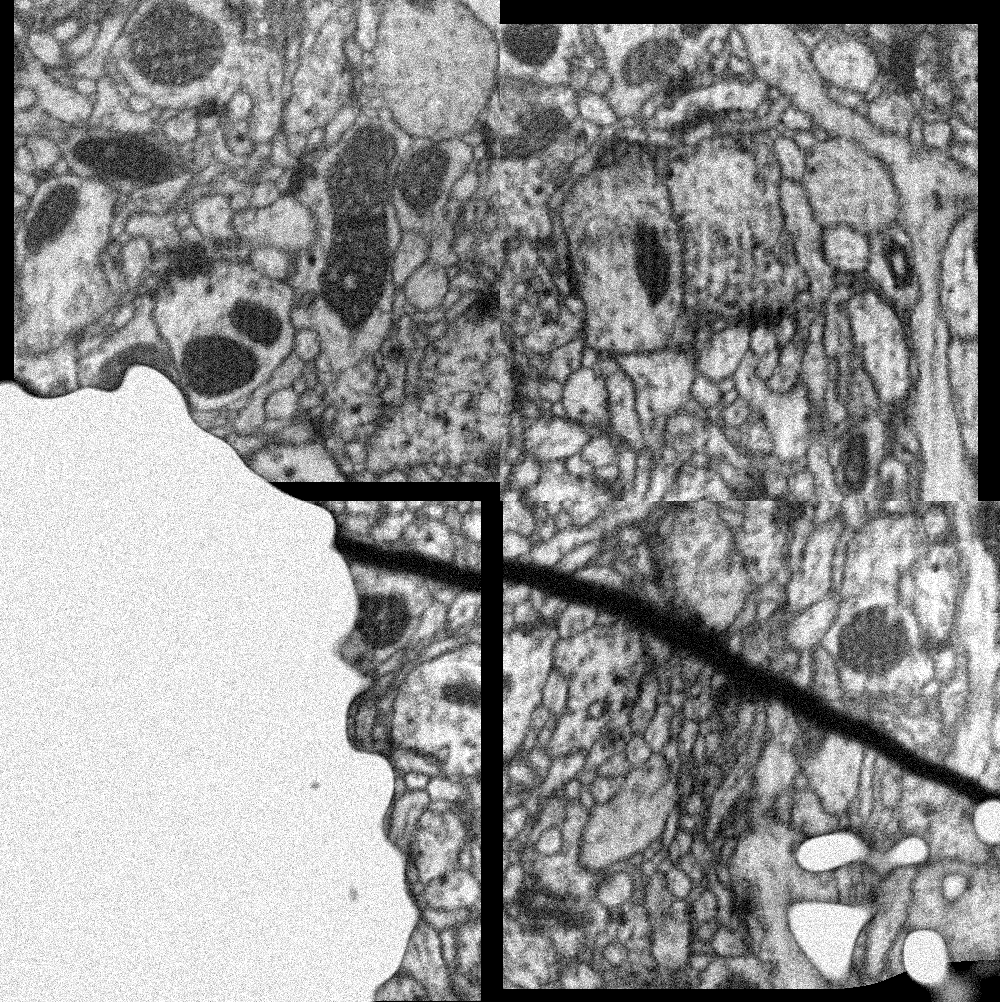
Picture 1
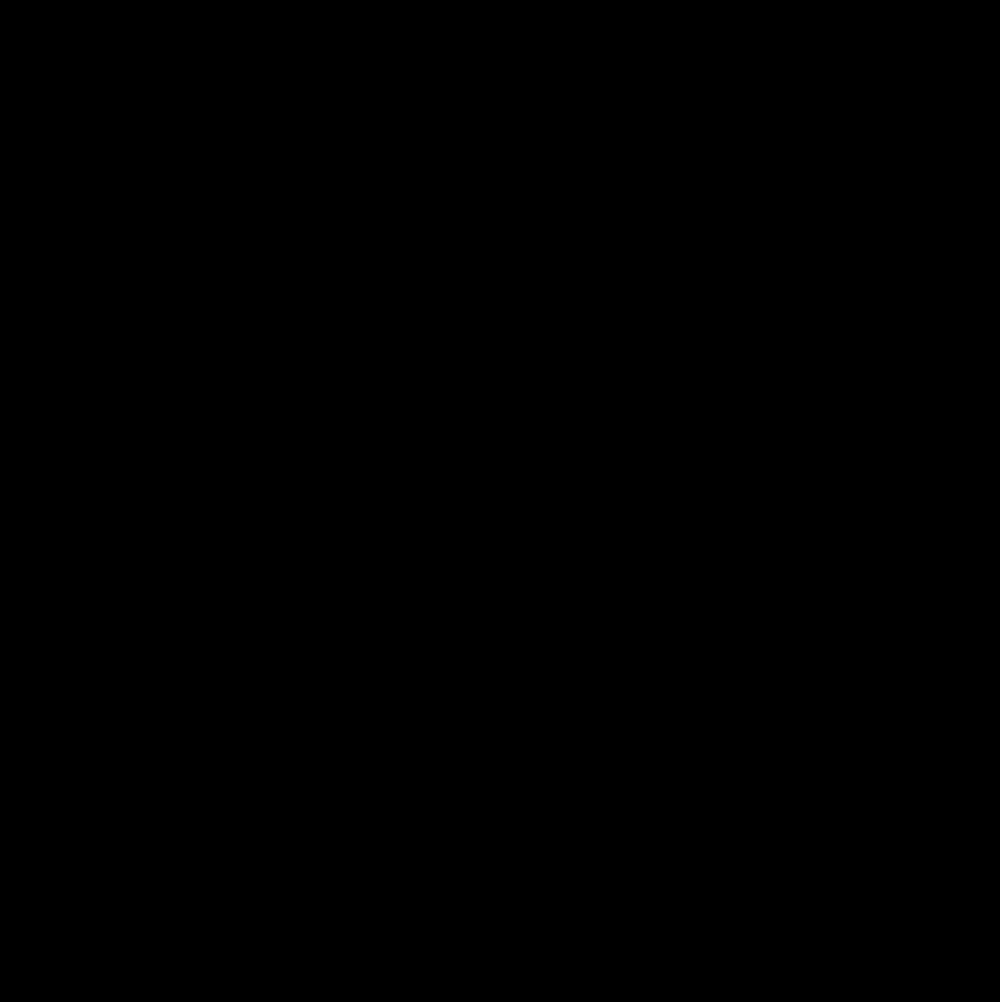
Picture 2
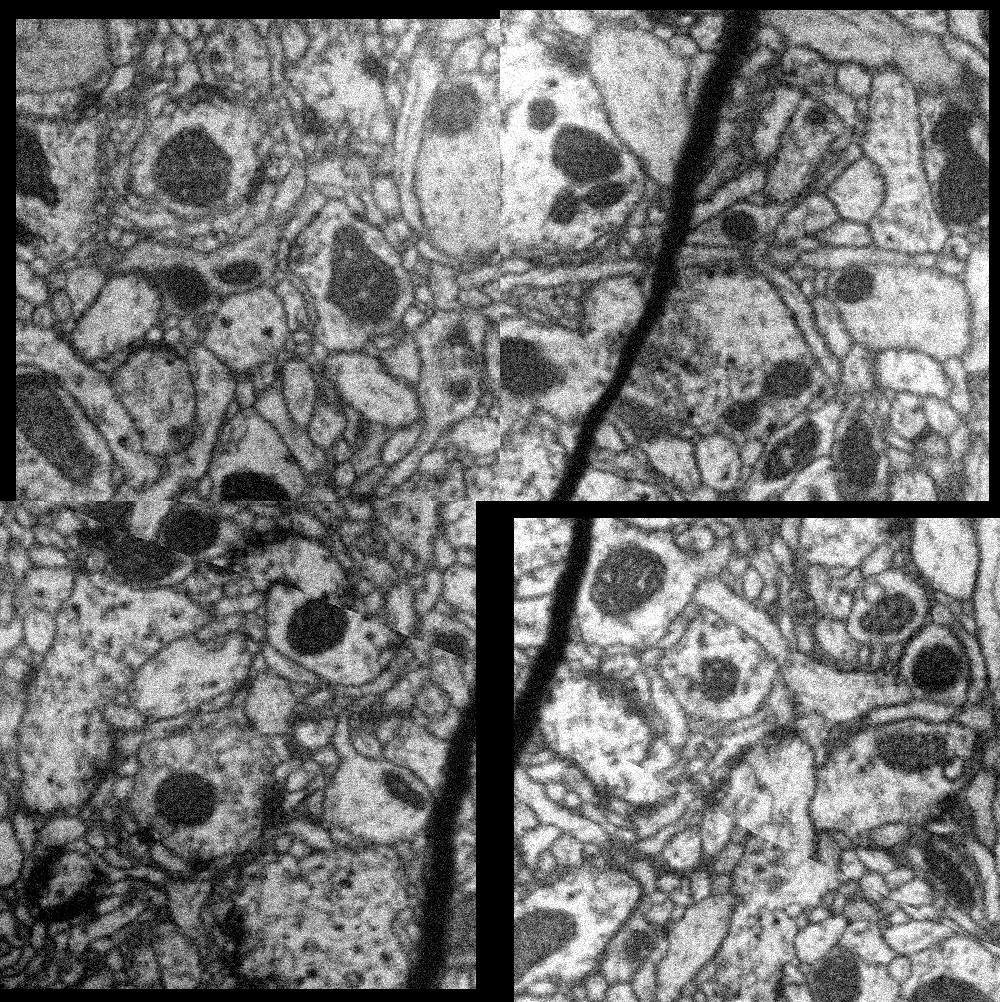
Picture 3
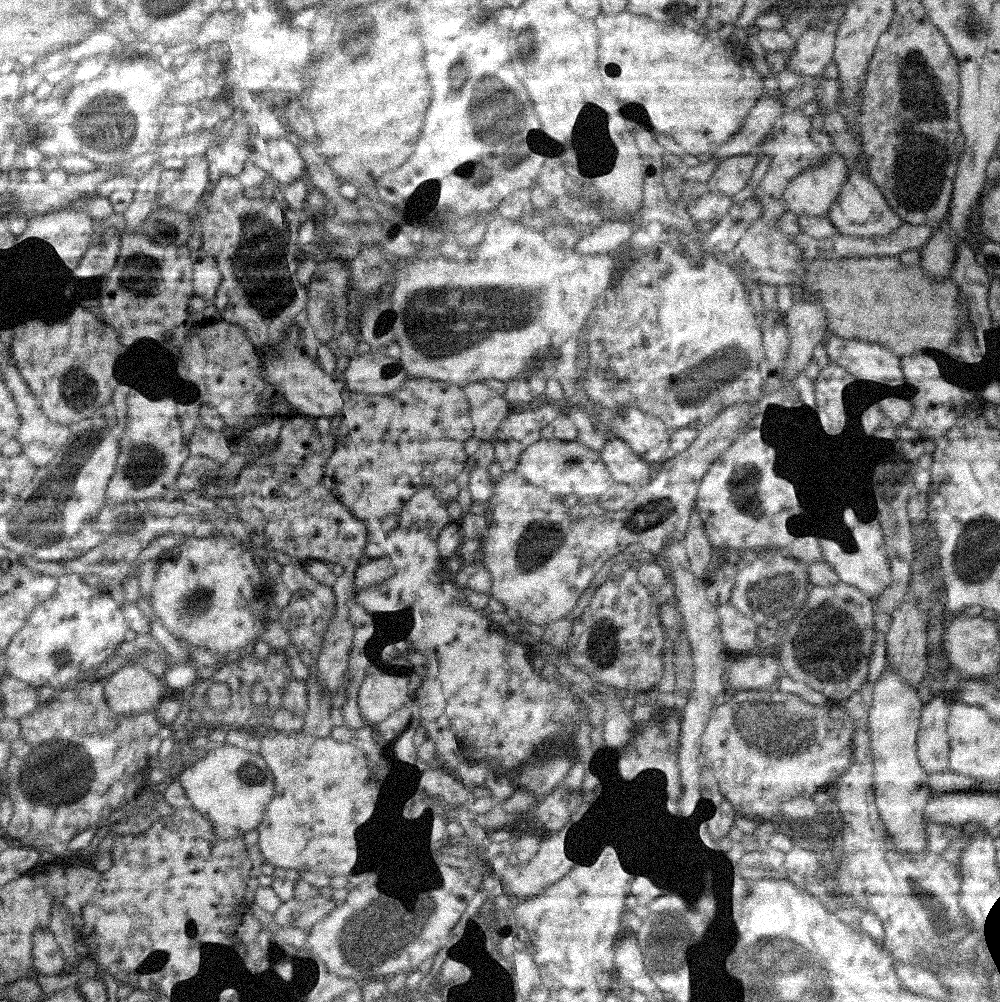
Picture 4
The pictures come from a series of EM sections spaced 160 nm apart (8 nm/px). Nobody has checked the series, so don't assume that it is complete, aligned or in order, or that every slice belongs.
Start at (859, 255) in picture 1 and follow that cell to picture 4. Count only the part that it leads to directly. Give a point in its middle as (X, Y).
(879, 370)

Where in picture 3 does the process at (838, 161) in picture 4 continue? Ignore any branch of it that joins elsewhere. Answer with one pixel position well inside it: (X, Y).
(858, 192)

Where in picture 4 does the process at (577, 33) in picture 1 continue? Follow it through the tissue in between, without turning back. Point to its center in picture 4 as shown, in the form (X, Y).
(482, 140)

